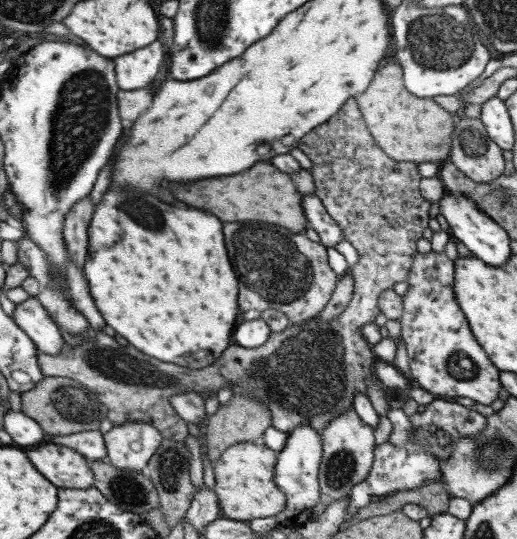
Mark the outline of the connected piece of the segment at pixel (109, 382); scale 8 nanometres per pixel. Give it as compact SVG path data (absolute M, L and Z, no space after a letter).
M354 97L348 98L330 120L302 136L296 148L313 163L309 171L315 185L314 195L323 203L326 213L337 223L344 240L347 240L359 255L359 260L348 267L353 279L352 295L339 316L324 324L317 316L301 324L290 323L281 332L271 332L269 338L255 348L229 345L211 366L201 370L179 368L175 364L151 360L143 354L137 356L137 350L131 346L109 348L115 338L109 338L103 331L96 330L87 334L87 340L80 338L75 346L63 341L61 350L56 355L37 351L35 358L41 374L44 377L65 377L82 384L85 390L97 396L98 401L106 406L106 418L112 425L131 421L144 422L156 428L165 440L185 438L184 423L180 422L178 414L170 405L171 396L183 392L195 392L198 395L210 392L213 396L219 389L227 387L231 388L233 396L257 398L270 412L271 426L284 433L299 425L311 425L311 428L320 434L320 430L330 420L345 409L351 409L355 394L366 394L367 386L363 379L374 378L371 369L371 346L360 333L360 328L367 323L373 323L375 316L380 313L376 301L378 296L391 289L395 282L406 280L413 256L417 253L416 242L422 237L423 229L427 227L427 220L430 218L427 215L429 201L419 193L421 176L418 164L400 163L379 150L366 130Z

